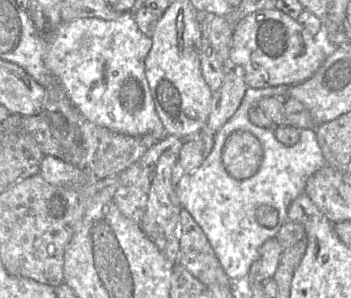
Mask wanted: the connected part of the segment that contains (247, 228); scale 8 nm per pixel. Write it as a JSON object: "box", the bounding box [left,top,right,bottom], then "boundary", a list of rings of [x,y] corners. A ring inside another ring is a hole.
{"box":[175,85,327,281],"boundary":[[[288,85],[262,89],[248,87],[236,112],[215,133],[210,154],[198,168],[183,175],[175,185],[175,193],[182,208],[201,227],[231,281],[247,276],[260,247],[268,239],[276,237],[288,220],[288,208],[293,200],[304,193],[307,180],[327,164],[319,147],[315,128],[302,129],[299,141],[293,146],[286,146],[276,139],[274,128],[261,128],[249,120],[249,110],[258,107],[262,98],[285,99],[289,89]],[[236,131],[250,132],[260,141],[263,149],[263,159],[258,171],[245,180],[232,178],[222,163],[225,141]],[[259,205],[271,205],[278,210],[278,222],[275,226],[267,228],[258,223],[256,209]]]}

